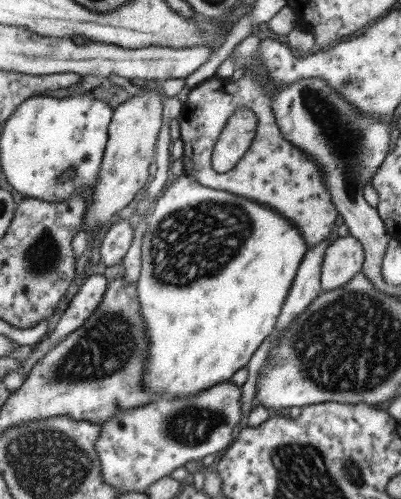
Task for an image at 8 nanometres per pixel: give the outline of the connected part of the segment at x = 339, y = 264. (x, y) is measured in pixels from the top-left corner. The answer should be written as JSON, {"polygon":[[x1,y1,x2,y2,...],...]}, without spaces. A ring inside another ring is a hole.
{"polygon":[[351,235,334,236,324,248,320,266,321,291,331,291,344,286,362,270,364,250,361,243]]}

